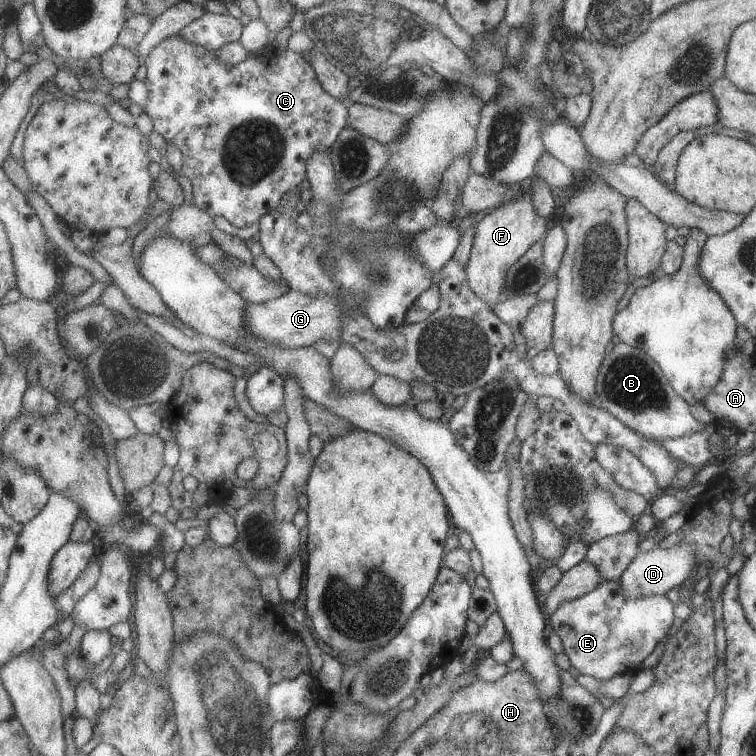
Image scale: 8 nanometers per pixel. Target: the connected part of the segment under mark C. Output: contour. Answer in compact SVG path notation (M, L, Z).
M182 34L166 39L161 42L146 59L148 77L146 81L150 89L150 96L145 106L145 112L153 119L154 130L165 136L170 144L177 145L184 154L184 167L182 173L192 182L194 186L194 201L212 216L224 216L233 226L244 228L261 222L267 214L276 210L284 198L286 192L296 189L306 178L309 178L309 160L318 152L331 152L336 146L340 135L349 127L350 103L336 98L324 83L319 79L315 66L305 57L304 52L296 53L287 50L277 54L272 46L268 46L259 56L251 57L238 66L230 66L222 62L216 51L208 47L190 42Z

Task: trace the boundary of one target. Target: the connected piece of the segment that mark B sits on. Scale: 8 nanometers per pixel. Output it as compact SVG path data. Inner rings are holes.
M622 341L617 346L611 346L604 357L598 371L596 392L604 409L632 430L654 441L678 439L700 433L707 428L706 424L694 418L690 412L690 405L672 388L660 365L652 357L649 357L644 350L634 348Z

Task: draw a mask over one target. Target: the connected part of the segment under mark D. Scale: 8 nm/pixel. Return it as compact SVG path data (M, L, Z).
M678 544L669 549L654 546L648 552L639 552L628 568L620 575L619 583L625 595L640 598L648 595L665 595L672 588L678 588L688 579L689 572L695 566L695 554L691 547Z

